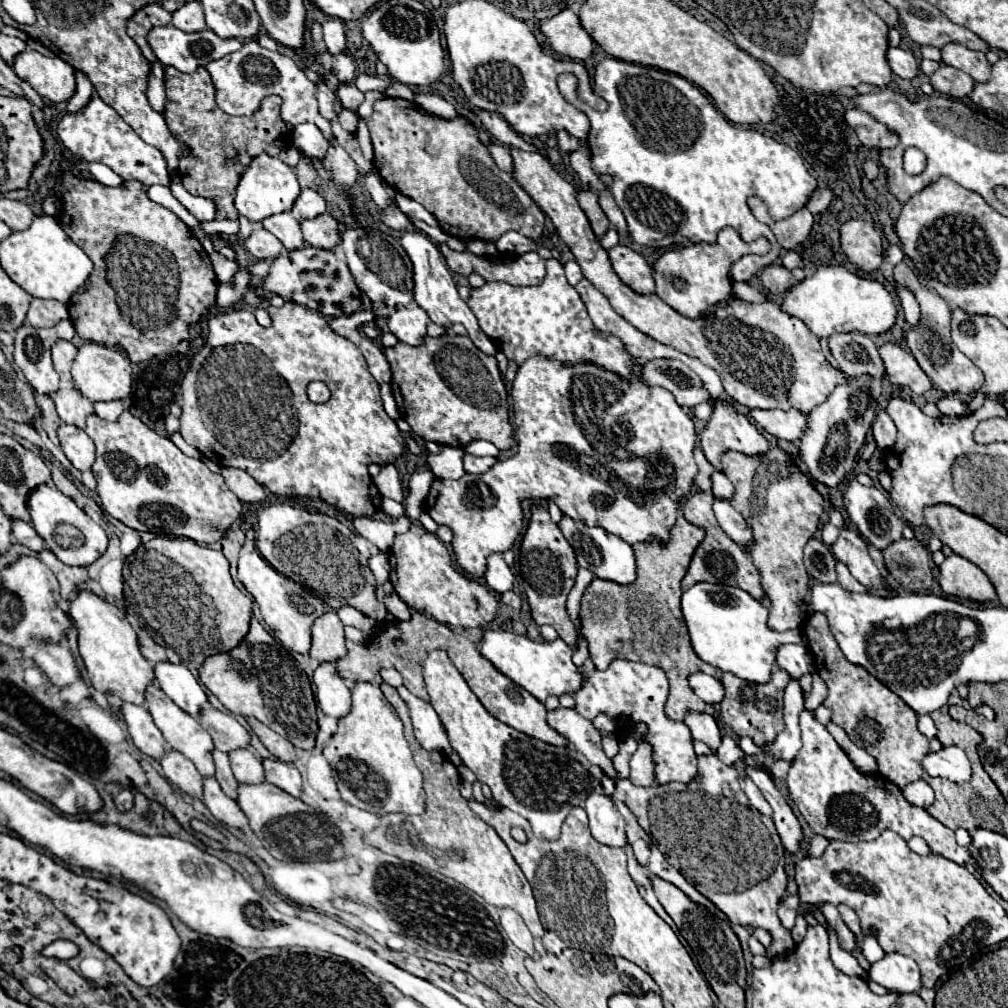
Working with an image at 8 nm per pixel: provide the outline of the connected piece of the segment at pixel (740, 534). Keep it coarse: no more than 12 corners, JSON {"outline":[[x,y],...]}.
{"outline":[[714,501],[724,533],[746,547],[754,541],[746,519],[730,501]]}

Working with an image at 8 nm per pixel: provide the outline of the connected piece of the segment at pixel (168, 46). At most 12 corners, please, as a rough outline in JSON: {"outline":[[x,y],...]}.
{"outline":[[154,27],[148,43],[162,65],[194,73],[244,41],[212,29]]}

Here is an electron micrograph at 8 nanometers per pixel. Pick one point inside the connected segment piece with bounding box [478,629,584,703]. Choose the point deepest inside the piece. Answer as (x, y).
(543, 669)

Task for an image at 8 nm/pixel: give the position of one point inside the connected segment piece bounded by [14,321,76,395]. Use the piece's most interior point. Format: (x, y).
(32, 346)

